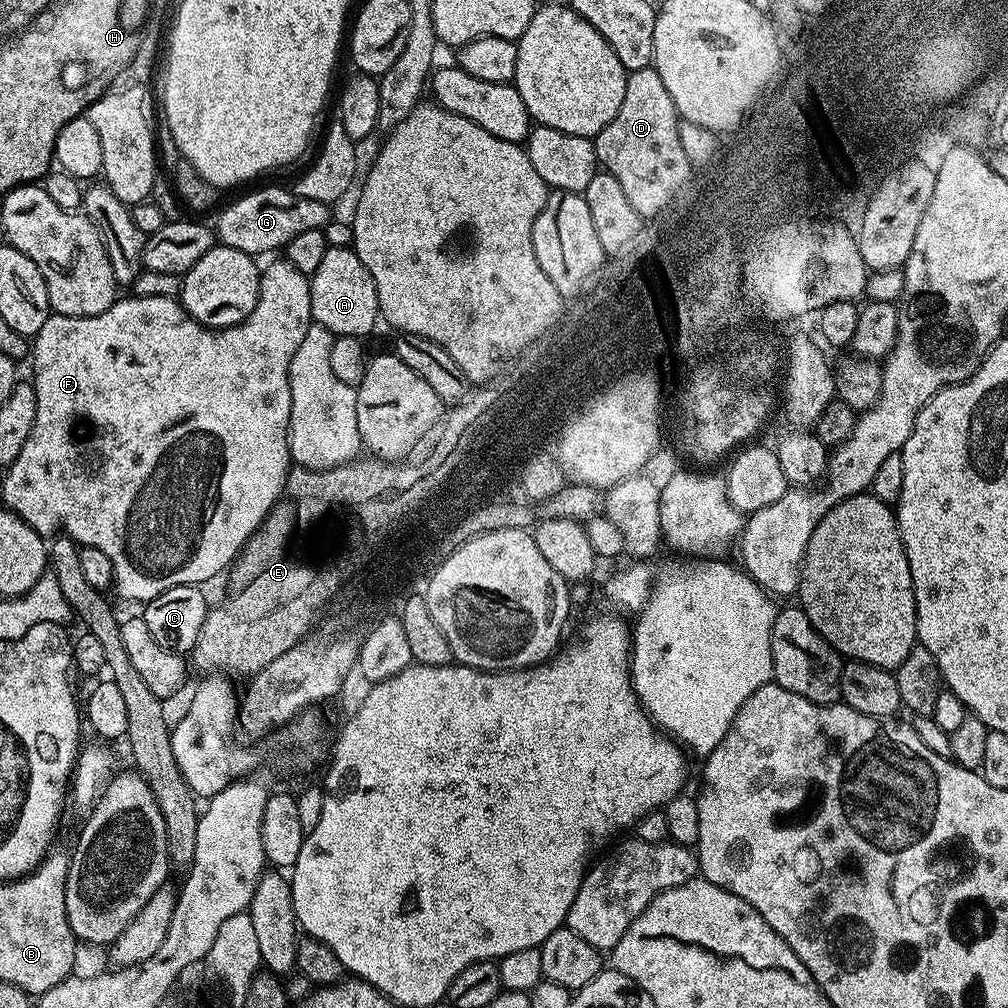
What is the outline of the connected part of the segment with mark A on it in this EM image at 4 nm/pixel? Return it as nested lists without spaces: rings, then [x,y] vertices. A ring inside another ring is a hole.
[[[330,246],[326,250],[326,258],[322,258],[318,270],[314,270],[310,277],[310,306],[313,321],[321,324],[333,337],[367,337],[367,332],[375,326],[376,320],[378,324],[381,319],[374,278],[370,278],[370,270],[362,266],[362,258],[358,258],[356,251],[348,246]]]

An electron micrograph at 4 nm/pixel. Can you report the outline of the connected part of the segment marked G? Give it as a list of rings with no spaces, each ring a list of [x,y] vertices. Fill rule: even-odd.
[[[260,188],[257,192],[248,192],[241,200],[236,200],[214,223],[215,231],[218,233],[218,240],[225,248],[242,250],[246,255],[253,258],[260,258],[263,252],[272,252],[275,248],[283,249],[298,234],[306,234],[306,230],[315,228],[327,229],[329,205],[313,200],[293,199],[293,204],[288,204],[288,192],[284,188]]]

